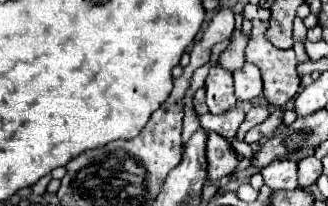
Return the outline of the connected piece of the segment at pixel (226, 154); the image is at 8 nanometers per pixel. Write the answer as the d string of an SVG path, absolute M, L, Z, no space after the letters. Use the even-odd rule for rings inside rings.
M208 132L206 138L206 160L208 160L208 180L220 180L234 172L238 166L238 156L228 150L228 140L216 132Z

